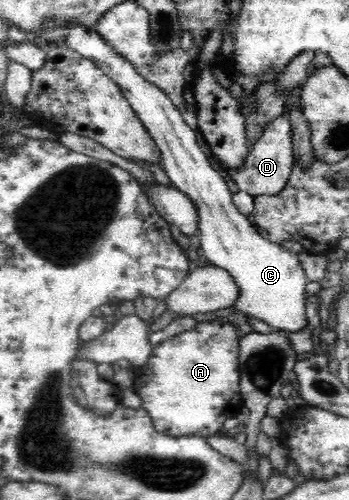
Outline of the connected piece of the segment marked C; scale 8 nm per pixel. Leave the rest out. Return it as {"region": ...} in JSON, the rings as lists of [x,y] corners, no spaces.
{"region":[[[71,25],[65,40],[71,50],[92,60],[123,91],[123,97],[157,144],[163,160],[161,167],[171,185],[178,187],[196,203],[198,229],[201,232],[200,247],[206,260],[229,271],[239,287],[234,309],[263,320],[273,329],[289,331],[289,334],[301,331],[307,324],[304,295],[308,279],[299,256],[279,243],[270,241],[255,227],[249,216],[239,212],[232,201],[234,194],[211,161],[198,132],[184,122],[182,113],[167,94],[155,84],[144,80],[131,61],[117,53],[105,39],[101,39],[95,27]]]}

